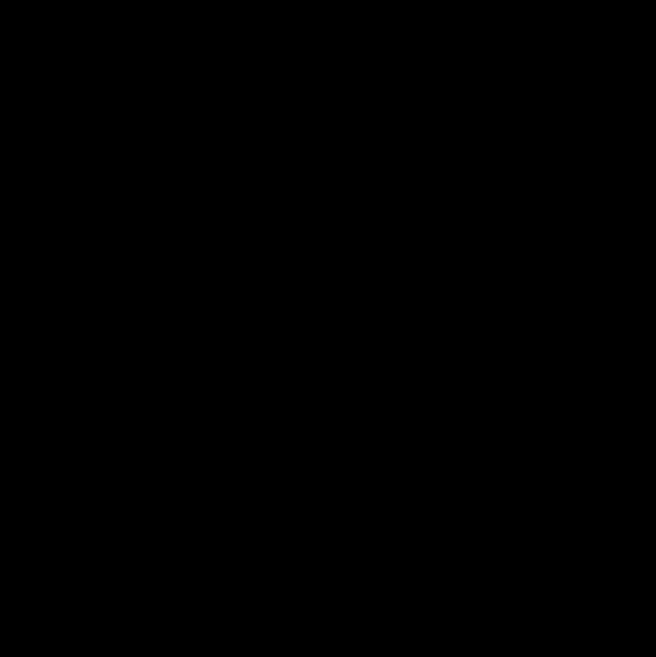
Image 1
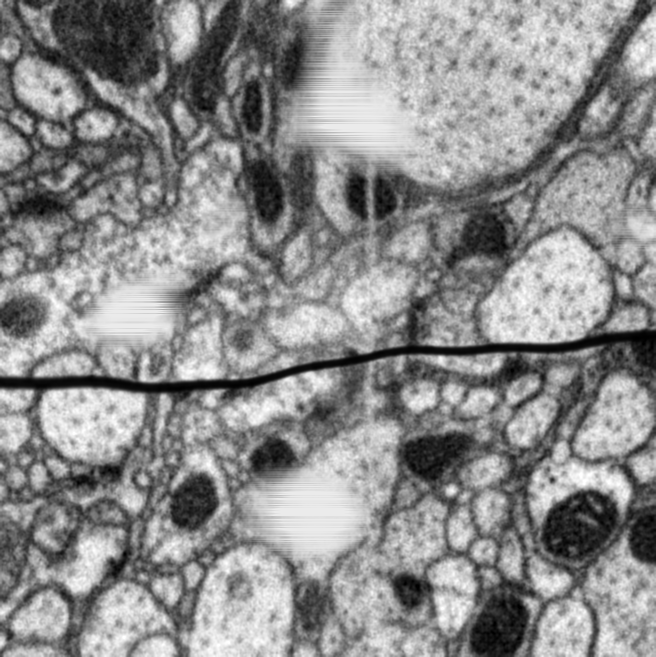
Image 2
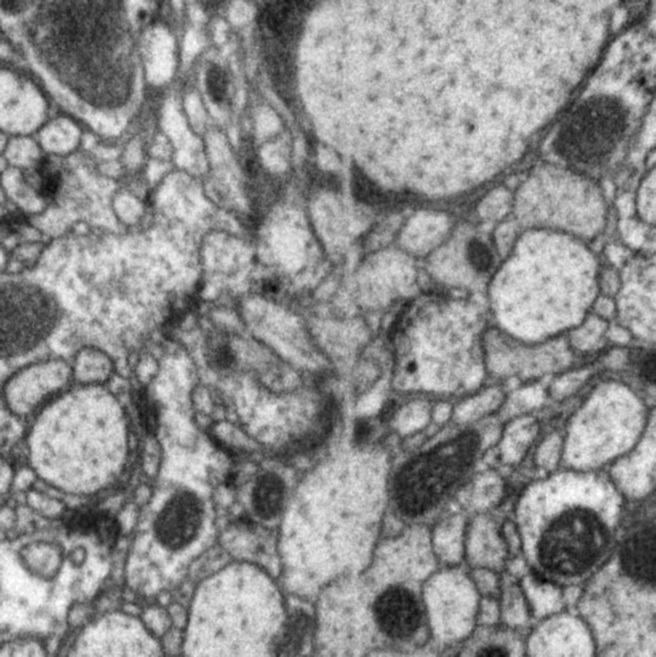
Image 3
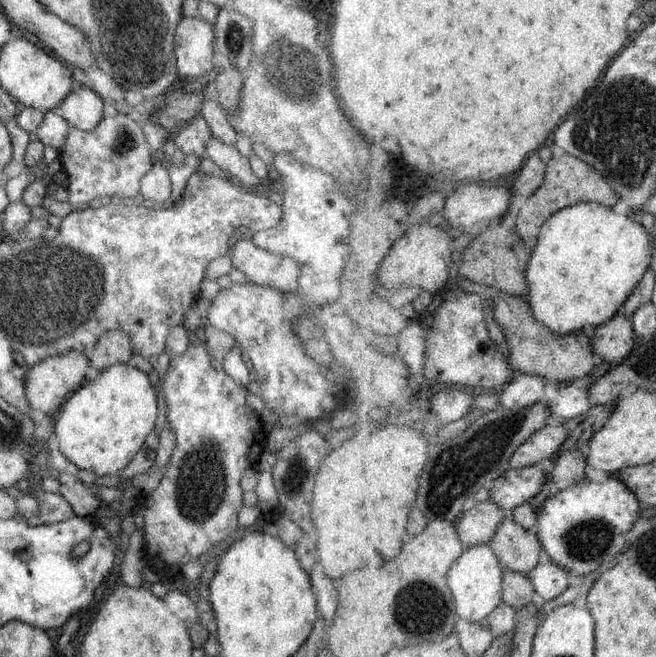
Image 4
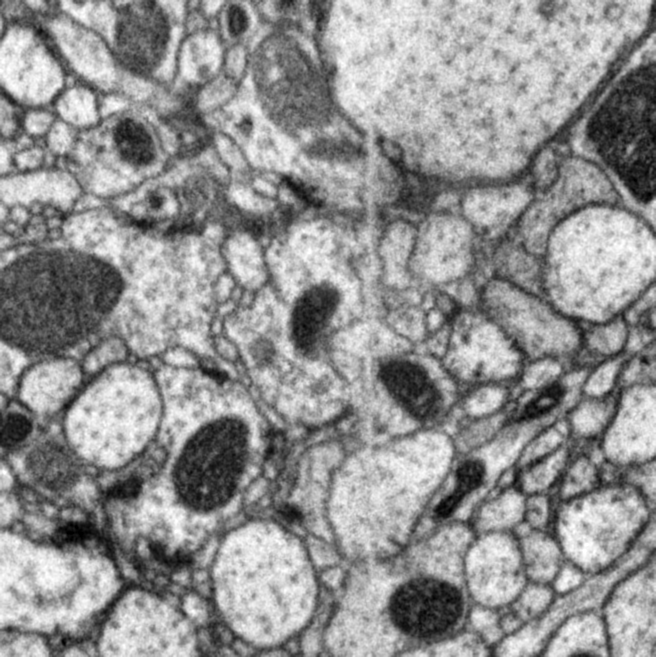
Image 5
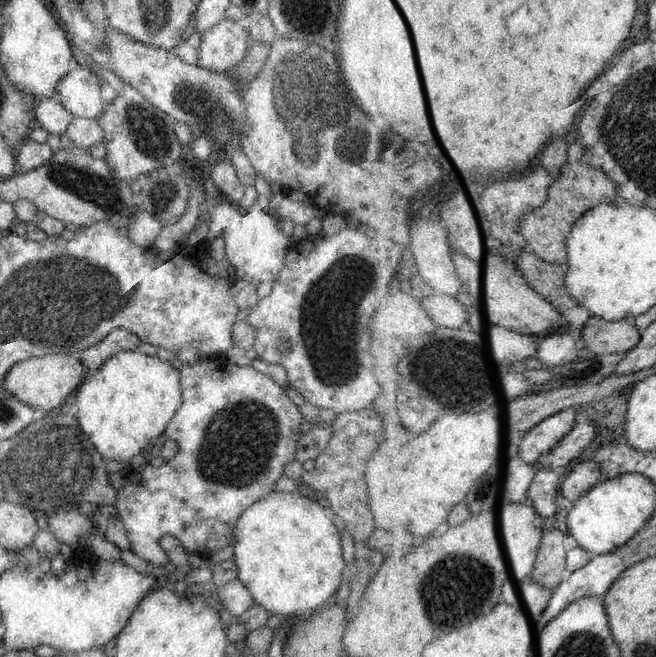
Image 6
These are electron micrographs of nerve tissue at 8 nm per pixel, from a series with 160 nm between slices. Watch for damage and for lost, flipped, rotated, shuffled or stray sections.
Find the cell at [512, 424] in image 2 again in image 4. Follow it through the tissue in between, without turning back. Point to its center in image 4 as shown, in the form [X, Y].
[546, 443]

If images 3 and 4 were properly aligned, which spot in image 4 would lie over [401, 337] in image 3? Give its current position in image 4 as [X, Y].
[417, 324]

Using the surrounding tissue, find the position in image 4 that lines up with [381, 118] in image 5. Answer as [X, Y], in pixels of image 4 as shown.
[392, 117]

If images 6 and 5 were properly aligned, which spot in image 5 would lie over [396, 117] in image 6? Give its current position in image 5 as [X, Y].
[390, 119]

